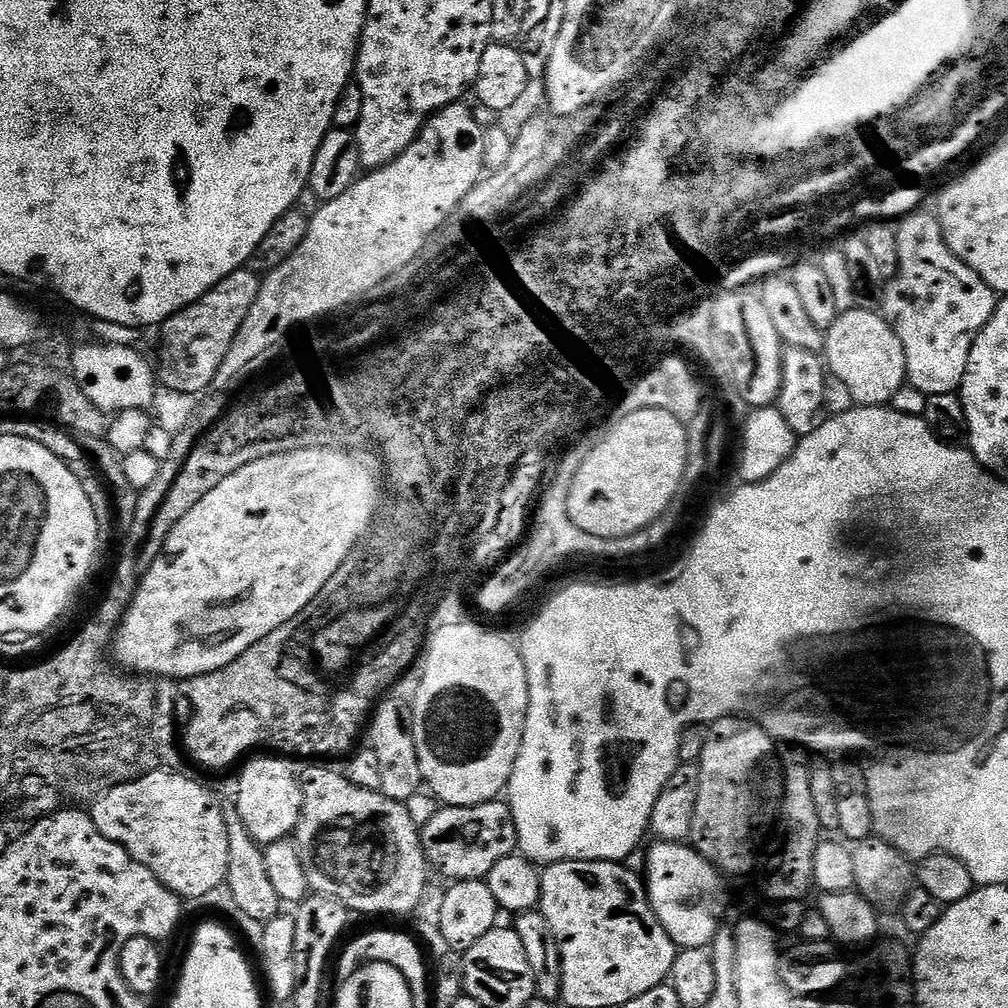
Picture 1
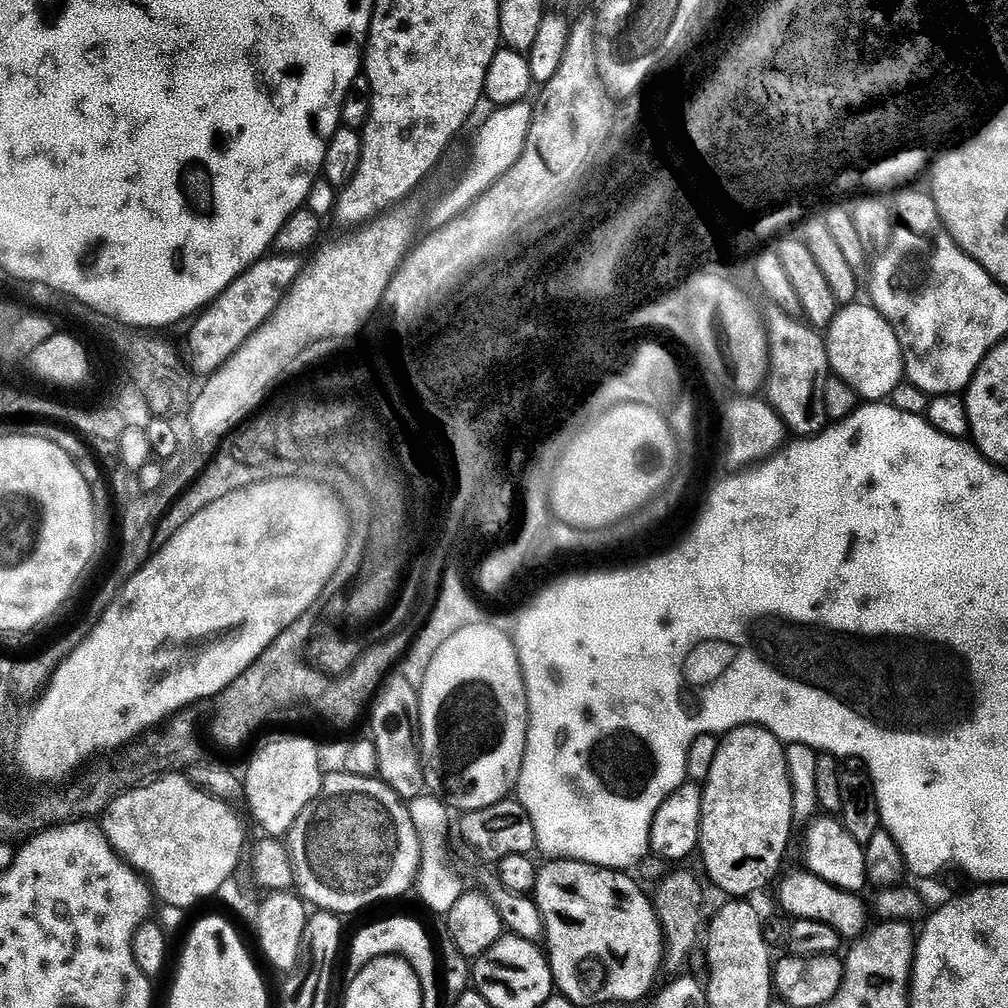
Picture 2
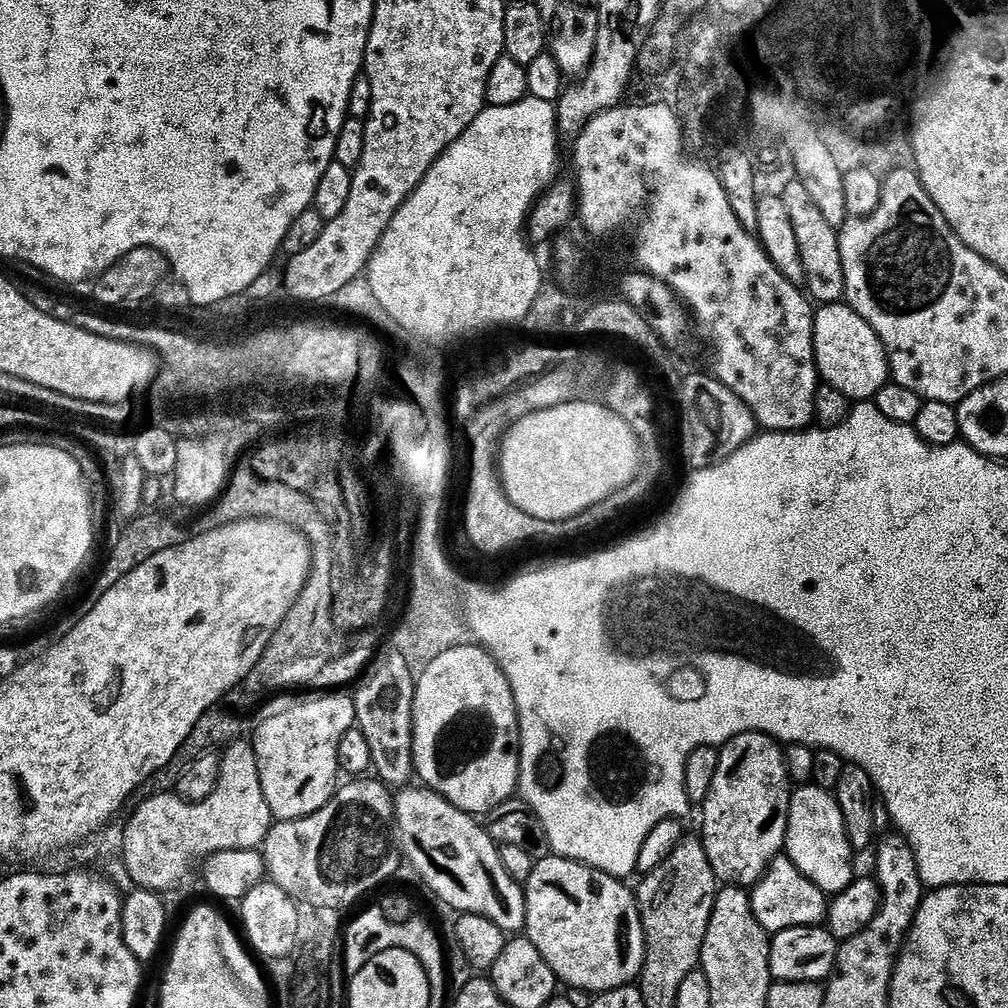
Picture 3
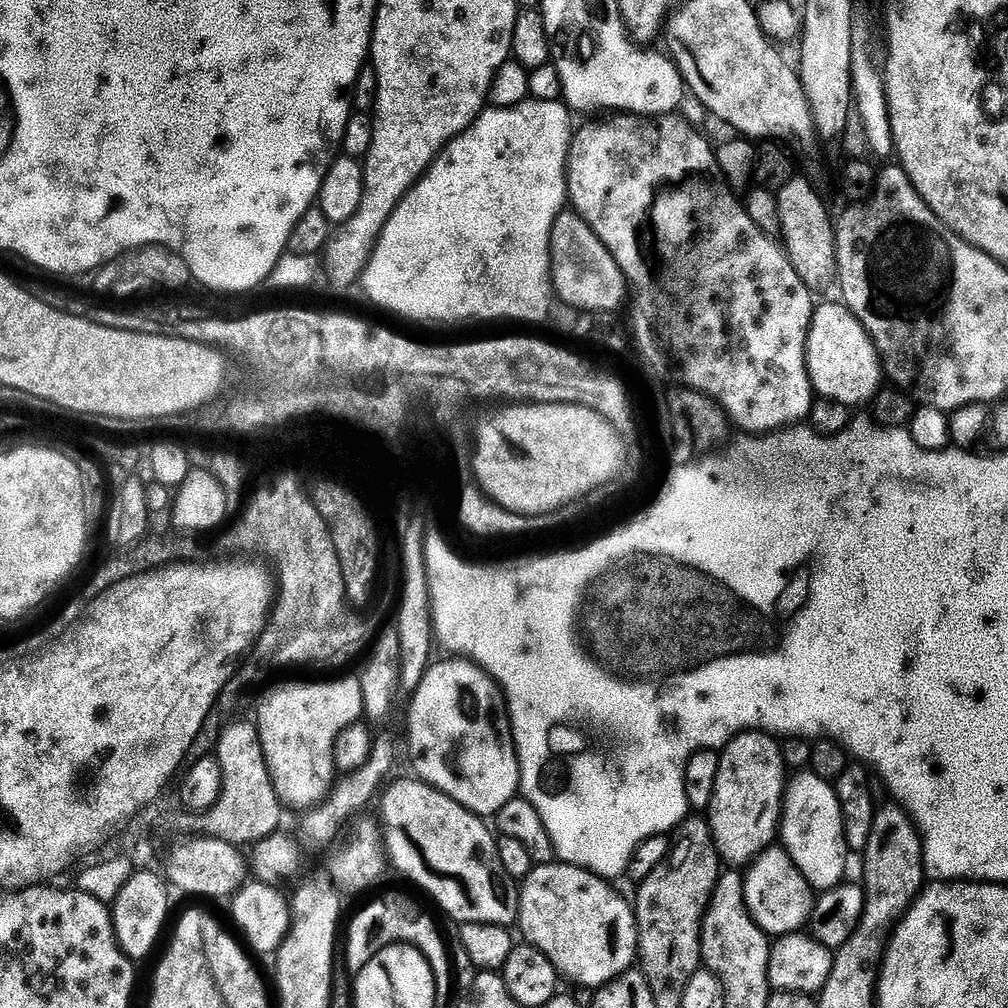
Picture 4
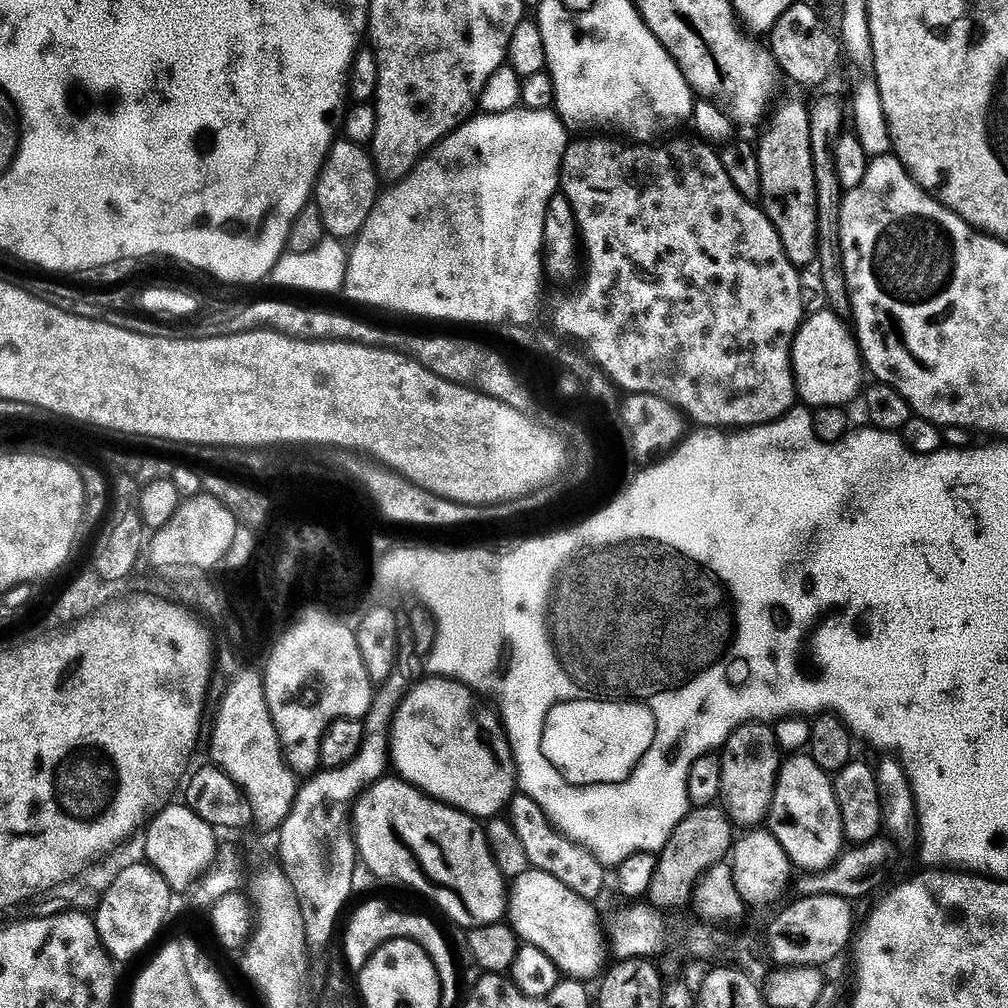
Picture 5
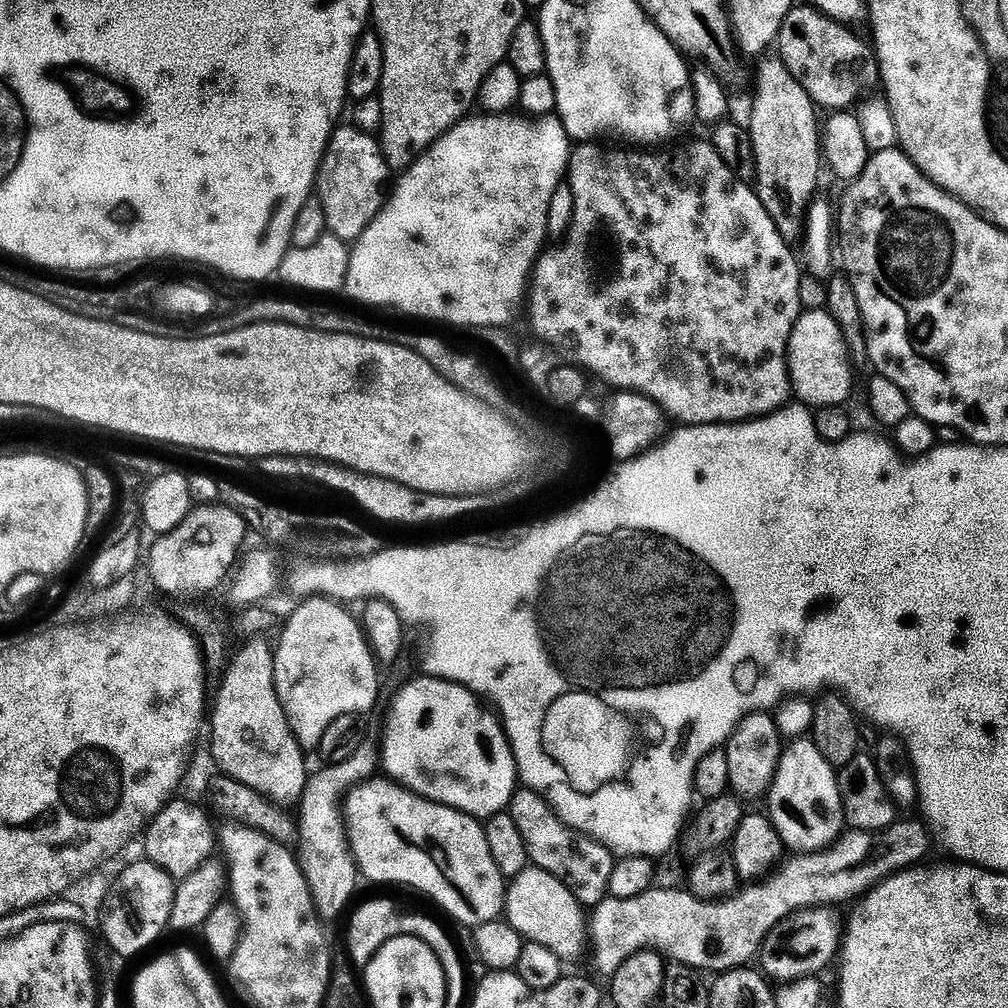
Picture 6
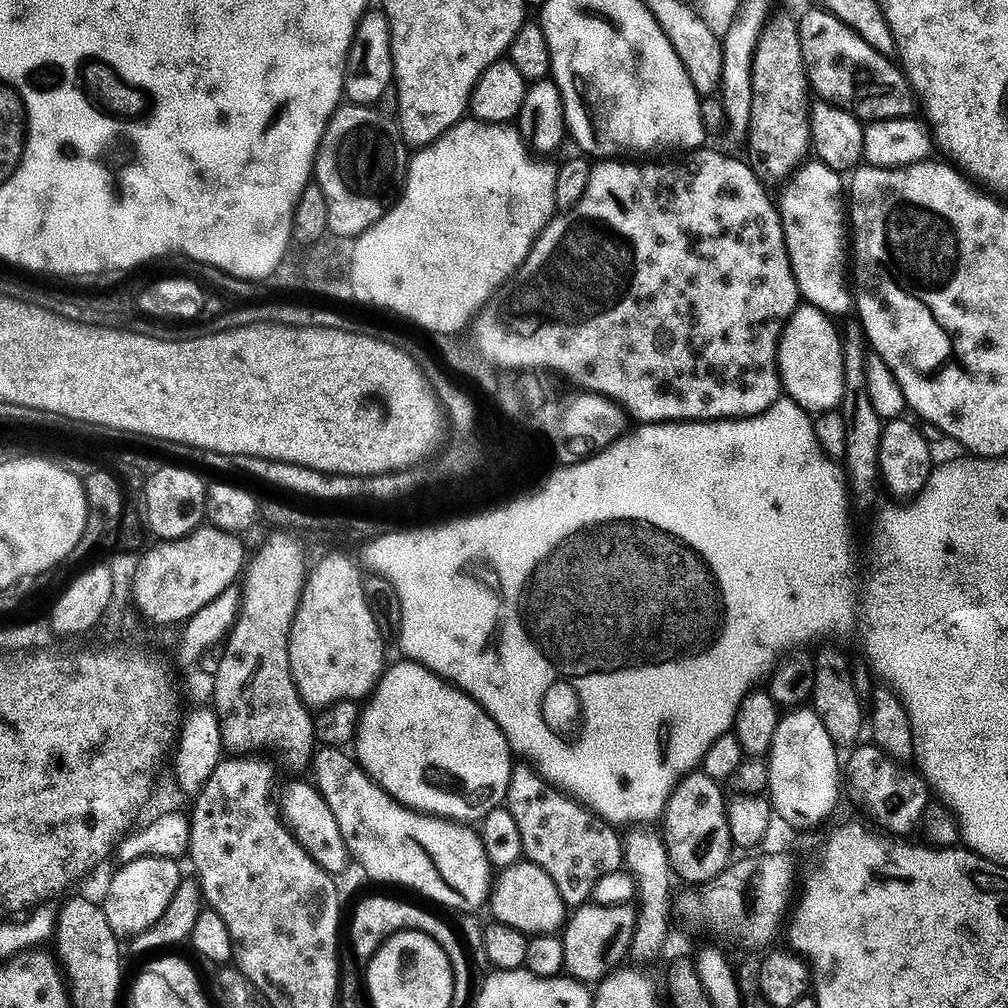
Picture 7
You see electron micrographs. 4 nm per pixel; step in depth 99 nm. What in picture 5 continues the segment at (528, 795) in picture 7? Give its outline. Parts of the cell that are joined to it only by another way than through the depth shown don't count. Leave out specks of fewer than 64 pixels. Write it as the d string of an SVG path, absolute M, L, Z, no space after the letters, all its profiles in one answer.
M523 794L513 795L508 802L506 818L514 826L518 839L526 849L529 869L537 872L545 872L554 878L558 878L563 884L568 884L570 890L586 898L587 900L599 901L599 896L604 892L604 883L610 880L606 873L606 866L598 862L592 852L587 852L580 844L575 844L560 829L552 825L552 820L534 802L534 798Z

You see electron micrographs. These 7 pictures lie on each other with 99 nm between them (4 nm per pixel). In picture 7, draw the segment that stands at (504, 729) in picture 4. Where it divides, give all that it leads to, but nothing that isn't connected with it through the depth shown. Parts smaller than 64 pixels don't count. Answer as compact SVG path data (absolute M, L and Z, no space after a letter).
M415 662L403 663L396 664L393 668L391 665L385 671L374 689L374 695L367 701L367 704L369 703L368 709L363 709L358 725L358 735L354 741L356 756L360 759L358 761L359 767L367 772L380 787L385 788L398 803L405 804L408 808L414 808L418 812L438 816L445 820L479 822L486 814L490 814L490 810L501 807L507 801L508 787L514 767L514 753L511 746L508 745L508 739L504 737L504 732L498 727L495 720L468 693L460 691L459 688L449 684L447 680L441 680L429 668L423 668L422 665Z

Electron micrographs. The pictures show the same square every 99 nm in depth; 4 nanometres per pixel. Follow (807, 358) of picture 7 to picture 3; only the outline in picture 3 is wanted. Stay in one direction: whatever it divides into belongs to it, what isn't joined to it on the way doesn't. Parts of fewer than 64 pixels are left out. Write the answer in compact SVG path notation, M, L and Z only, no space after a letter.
M847 303L825 304L815 313L812 325L814 326L814 350L819 379L834 390L842 390L842 394L846 394L853 402L868 402L875 398L878 390L882 390L882 386L890 380L888 355L884 353L878 334L864 320L864 317L859 316L854 308L849 308Z

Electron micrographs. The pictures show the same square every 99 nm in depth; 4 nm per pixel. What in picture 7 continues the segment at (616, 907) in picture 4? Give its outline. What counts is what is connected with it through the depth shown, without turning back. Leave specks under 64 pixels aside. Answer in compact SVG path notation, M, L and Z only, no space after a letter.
M521 862L512 868L503 869L495 881L490 897L490 909L499 923L523 932L529 937L551 936L565 927L570 912L566 907L562 894L558 894L558 886L537 864Z

